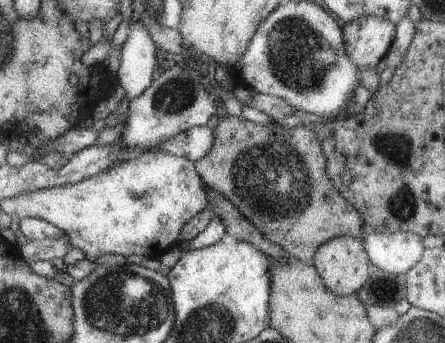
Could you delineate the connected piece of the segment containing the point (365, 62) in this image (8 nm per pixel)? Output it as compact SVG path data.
M361 16L342 29L347 57L360 69L376 68L392 49L396 25L377 16Z

